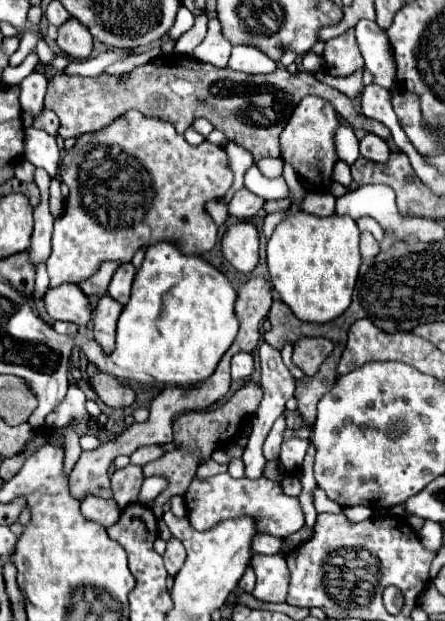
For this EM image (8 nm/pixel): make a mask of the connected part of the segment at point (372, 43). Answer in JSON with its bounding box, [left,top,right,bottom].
[354,19,396,89]

